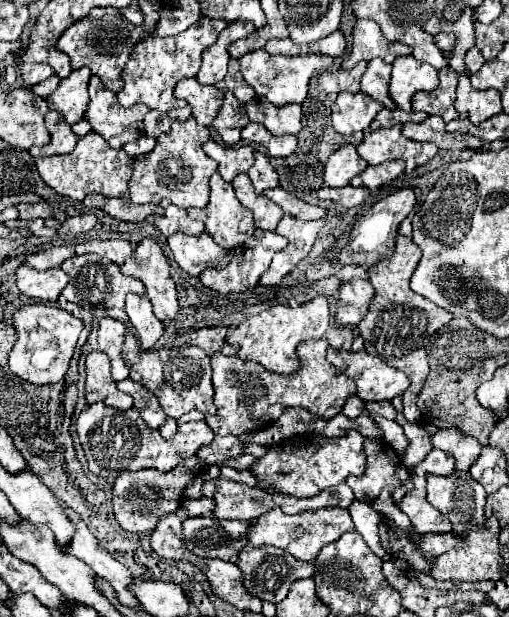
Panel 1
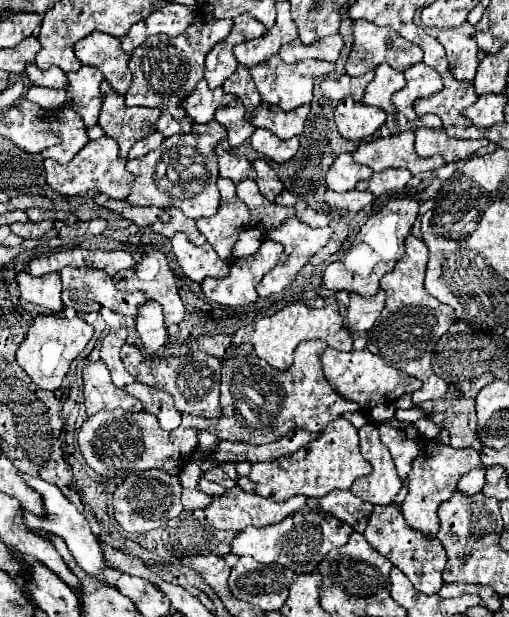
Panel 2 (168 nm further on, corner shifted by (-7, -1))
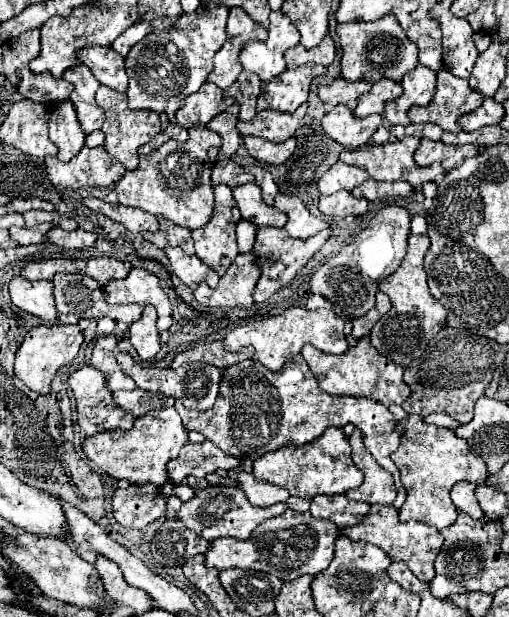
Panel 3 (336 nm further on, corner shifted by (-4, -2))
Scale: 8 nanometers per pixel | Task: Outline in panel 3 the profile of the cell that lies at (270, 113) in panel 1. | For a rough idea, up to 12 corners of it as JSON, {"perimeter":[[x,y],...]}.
{"perimeter":[[306,105],[294,113],[266,109],[248,123],[238,121],[242,137],[286,141],[306,115]]}

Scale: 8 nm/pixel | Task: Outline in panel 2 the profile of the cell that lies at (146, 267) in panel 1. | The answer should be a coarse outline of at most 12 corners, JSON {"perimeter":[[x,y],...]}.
{"perimeter":[[147,252],[115,278],[119,290],[143,290],[163,306],[165,324],[185,308],[167,256]]}

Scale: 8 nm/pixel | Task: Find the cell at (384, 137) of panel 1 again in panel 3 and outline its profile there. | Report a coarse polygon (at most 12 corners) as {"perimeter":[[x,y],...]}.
{"perimeter":[[420,139],[342,151],[340,161],[368,171],[374,181],[420,187],[444,173],[418,167]]}

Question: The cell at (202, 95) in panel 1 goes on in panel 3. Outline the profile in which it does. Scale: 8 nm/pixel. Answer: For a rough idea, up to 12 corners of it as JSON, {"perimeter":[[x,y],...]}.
{"perimeter":[[204,83],[176,111],[184,129],[206,125],[234,103],[214,83]]}

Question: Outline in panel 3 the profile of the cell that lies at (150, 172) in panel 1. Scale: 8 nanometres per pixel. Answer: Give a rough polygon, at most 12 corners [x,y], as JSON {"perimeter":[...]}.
{"perimeter":[[188,129],[140,157],[118,201],[198,229],[214,209],[208,149],[218,133]]}

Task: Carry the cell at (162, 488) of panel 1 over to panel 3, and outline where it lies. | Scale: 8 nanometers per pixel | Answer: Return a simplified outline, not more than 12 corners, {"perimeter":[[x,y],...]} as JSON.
{"perimeter":[[156,485],[118,487],[112,497],[120,525],[142,529],[160,519],[166,501]]}

